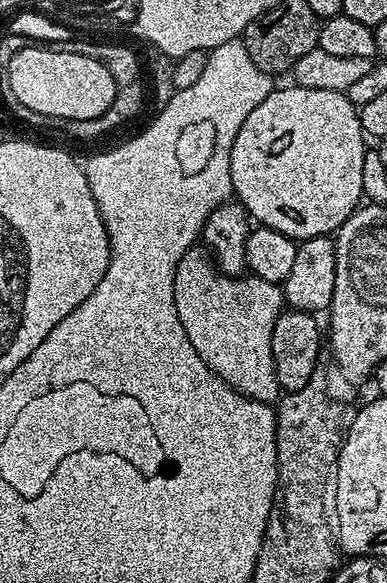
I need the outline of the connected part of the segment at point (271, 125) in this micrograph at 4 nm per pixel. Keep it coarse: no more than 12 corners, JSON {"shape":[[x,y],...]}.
{"shape":[[288,84],[242,120],[235,201],[287,238],[364,198],[347,93]]}

